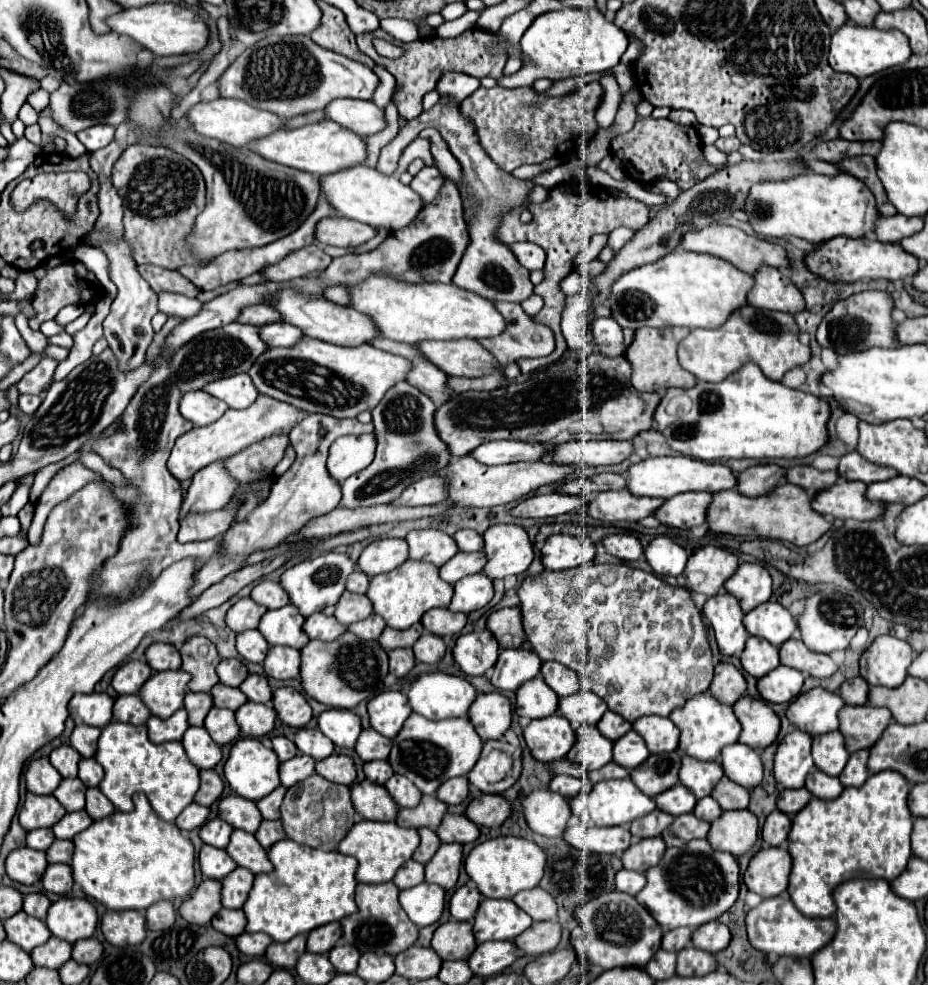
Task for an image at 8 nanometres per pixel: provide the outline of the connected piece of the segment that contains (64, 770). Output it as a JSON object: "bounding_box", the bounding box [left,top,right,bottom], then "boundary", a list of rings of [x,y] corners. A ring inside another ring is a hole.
{"bounding_box":[50,745,82,777],"boundary":[[[60,745],[50,753],[50,763],[58,769],[62,777],[76,777],[80,759],[82,757],[78,755],[78,751],[74,751],[74,747],[70,745]]]}

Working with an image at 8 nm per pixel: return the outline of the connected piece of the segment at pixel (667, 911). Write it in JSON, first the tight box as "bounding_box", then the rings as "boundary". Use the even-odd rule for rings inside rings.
{"bounding_box":[636,839,740,931],"boundary":[[[694,839],[686,847],[672,847],[664,853],[662,863],[646,871],[646,887],[636,895],[658,925],[668,931],[676,927],[696,929],[726,913],[740,891],[740,869],[732,855],[714,851],[706,839]]]}

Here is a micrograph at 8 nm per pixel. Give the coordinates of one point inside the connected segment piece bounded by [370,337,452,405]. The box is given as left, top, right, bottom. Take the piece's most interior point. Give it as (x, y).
(430, 380)

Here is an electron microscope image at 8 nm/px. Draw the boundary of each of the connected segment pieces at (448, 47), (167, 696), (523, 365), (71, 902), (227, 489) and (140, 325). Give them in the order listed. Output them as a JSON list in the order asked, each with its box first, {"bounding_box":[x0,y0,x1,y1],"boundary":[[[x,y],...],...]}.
[{"bounding_box":[356,27,508,119],"boundary":[[[378,27],[376,31],[368,31],[368,33],[356,35],[356,43],[358,43],[362,53],[372,57],[378,65],[388,69],[396,77],[398,89],[394,93],[394,103],[396,103],[398,113],[400,113],[402,119],[416,119],[422,113],[422,97],[436,89],[436,83],[444,73],[458,71],[458,73],[472,75],[476,79],[482,79],[482,77],[500,79],[504,75],[504,65],[508,61],[508,57],[504,53],[490,53],[494,43],[496,43],[496,35],[488,33],[488,31],[482,31],[480,27],[472,27],[472,29],[464,31],[462,35],[458,35],[454,39],[442,39],[438,35],[430,35],[428,39],[418,39],[418,41],[412,41],[412,43],[396,41],[396,45],[406,49],[404,57],[400,57],[400,59],[380,57],[372,47],[372,39],[374,37],[392,39],[382,27]]]},{"bounding_box":[140,669,192,719],"boundary":[[[182,669],[154,673],[152,679],[142,685],[140,697],[152,715],[168,719],[184,705],[184,695],[188,691],[190,679],[192,677]]]},{"bounding_box":[496,182,650,373],"boundary":[[[567,182],[557,185],[550,189],[548,193],[548,199],[540,205],[528,205],[528,211],[532,211],[534,219],[532,223],[520,223],[520,213],[524,209],[514,209],[510,211],[510,215],[506,215],[496,231],[496,239],[504,245],[512,245],[514,241],[530,241],[530,243],[536,243],[540,245],[544,251],[546,251],[546,265],[544,265],[544,281],[540,285],[534,287],[534,293],[540,295],[544,299],[544,307],[542,311],[534,317],[534,321],[540,321],[544,325],[548,325],[554,335],[556,335],[556,351],[552,351],[550,355],[546,357],[538,357],[538,359],[524,359],[524,361],[518,361],[518,367],[522,373],[532,373],[540,367],[546,367],[554,361],[558,361],[564,351],[568,349],[566,345],[566,339],[560,331],[560,319],[562,319],[562,311],[566,307],[566,295],[562,293],[560,289],[560,281],[572,273],[574,269],[574,259],[576,255],[580,253],[578,247],[580,247],[580,235],[582,235],[582,227],[590,227],[590,231],[596,231],[596,233],[610,233],[612,229],[620,227],[620,225],[628,225],[632,229],[640,229],[646,225],[646,221],[650,219],[648,217],[648,207],[636,199],[618,199],[614,195],[610,195],[608,191],[601,186],[594,186],[587,183],[586,185],[577,184],[573,186],[573,182]]]},{"bounding_box":[46,897,98,943],"boundary":[[[62,897],[50,905],[46,925],[54,937],[76,943],[94,935],[98,925],[98,913],[88,899]]]},{"bounding_box":[178,461,238,519],"boundary":[[[216,461],[200,469],[192,477],[178,519],[184,519],[192,513],[212,513],[226,507],[232,493],[236,491],[236,485],[238,481],[228,475],[228,471],[224,469],[224,461]]]},{"bounding_box":[88,229,158,371],"boundary":[[[92,229],[88,233],[90,237],[90,243],[104,251],[106,259],[108,259],[108,273],[110,273],[110,279],[114,281],[114,285],[118,287],[118,295],[110,307],[110,313],[108,317],[104,319],[104,337],[108,339],[110,343],[110,349],[114,351],[116,359],[122,363],[122,369],[124,371],[132,371],[134,367],[138,367],[144,359],[146,359],[146,351],[154,339],[154,331],[152,331],[152,325],[150,325],[150,319],[158,313],[156,311],[156,301],[158,301],[158,295],[154,295],[154,291],[150,291],[148,283],[138,275],[136,271],[136,261],[132,257],[132,247],[128,243],[126,237],[120,237],[120,239],[112,239],[110,231],[104,229],[104,231],[98,231],[98,229]]]}]

